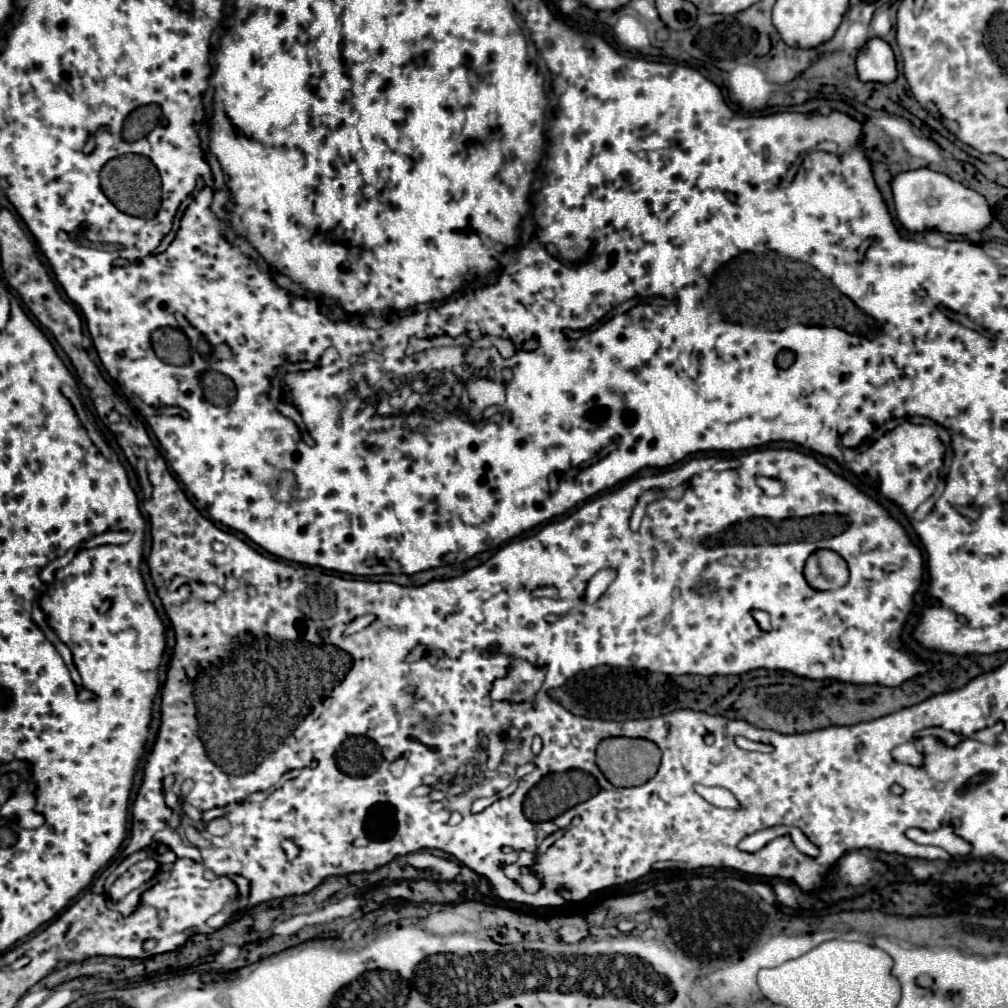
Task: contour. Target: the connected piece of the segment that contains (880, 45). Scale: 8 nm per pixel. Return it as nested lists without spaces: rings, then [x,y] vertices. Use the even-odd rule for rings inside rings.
[[[872,38],[856,58],[860,80],[864,82],[894,82],[898,76],[898,66],[892,48],[880,40]]]

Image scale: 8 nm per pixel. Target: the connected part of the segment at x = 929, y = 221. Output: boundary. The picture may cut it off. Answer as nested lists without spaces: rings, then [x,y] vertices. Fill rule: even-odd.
[[[930,168],[900,172],[892,180],[892,196],[896,216],[908,232],[924,232],[928,228],[954,236],[964,236],[970,232],[980,232],[992,220],[990,206],[982,194]]]

